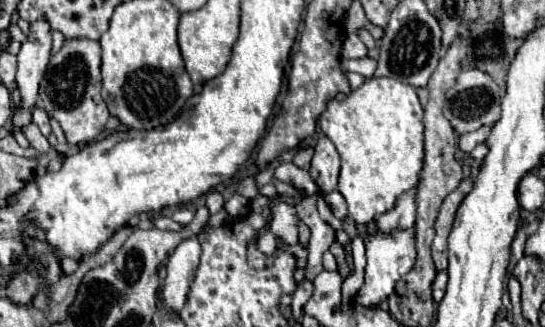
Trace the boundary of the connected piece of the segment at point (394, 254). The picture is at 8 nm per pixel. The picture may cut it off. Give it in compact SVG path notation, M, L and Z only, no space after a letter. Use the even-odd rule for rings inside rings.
M410 228L404 232L396 232L396 234L374 232L364 238L364 244L366 244L366 258L368 258L366 276L364 276L364 284L360 286L360 290L356 292L352 300L358 306L378 306L394 292L396 282L414 266L414 260L416 260L414 230Z

